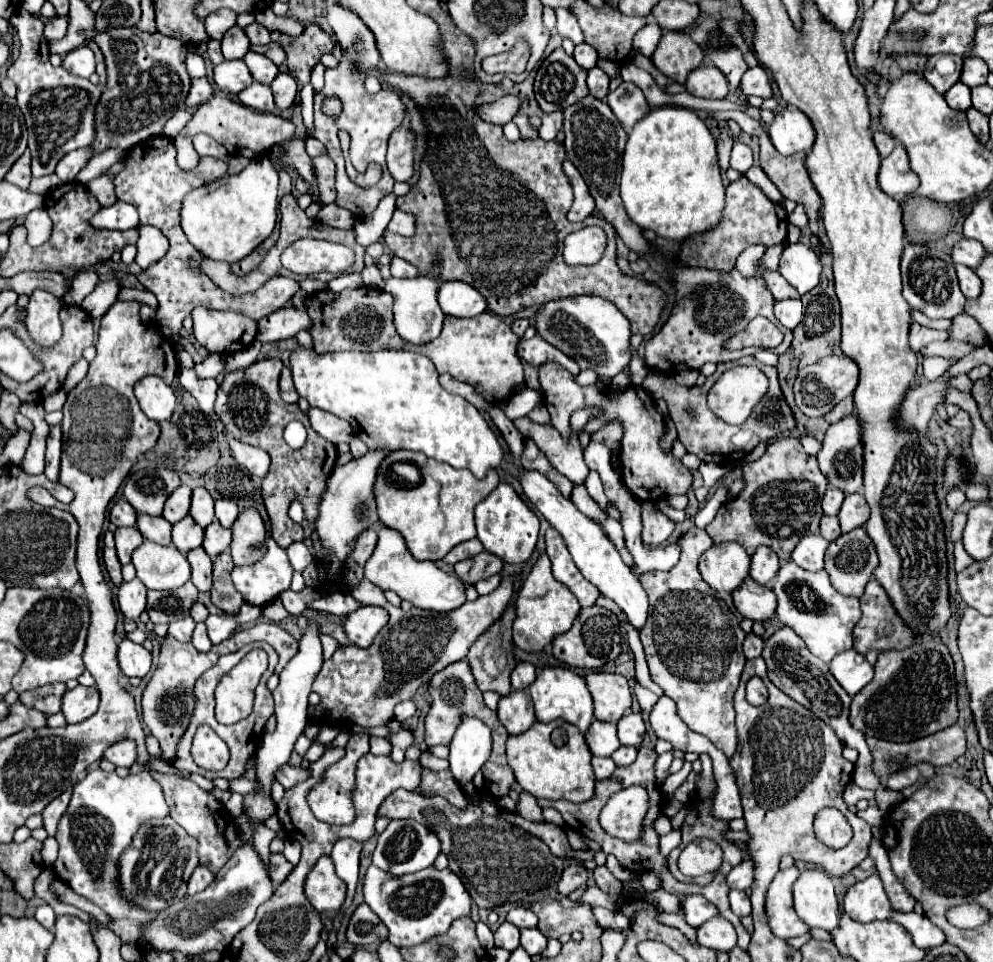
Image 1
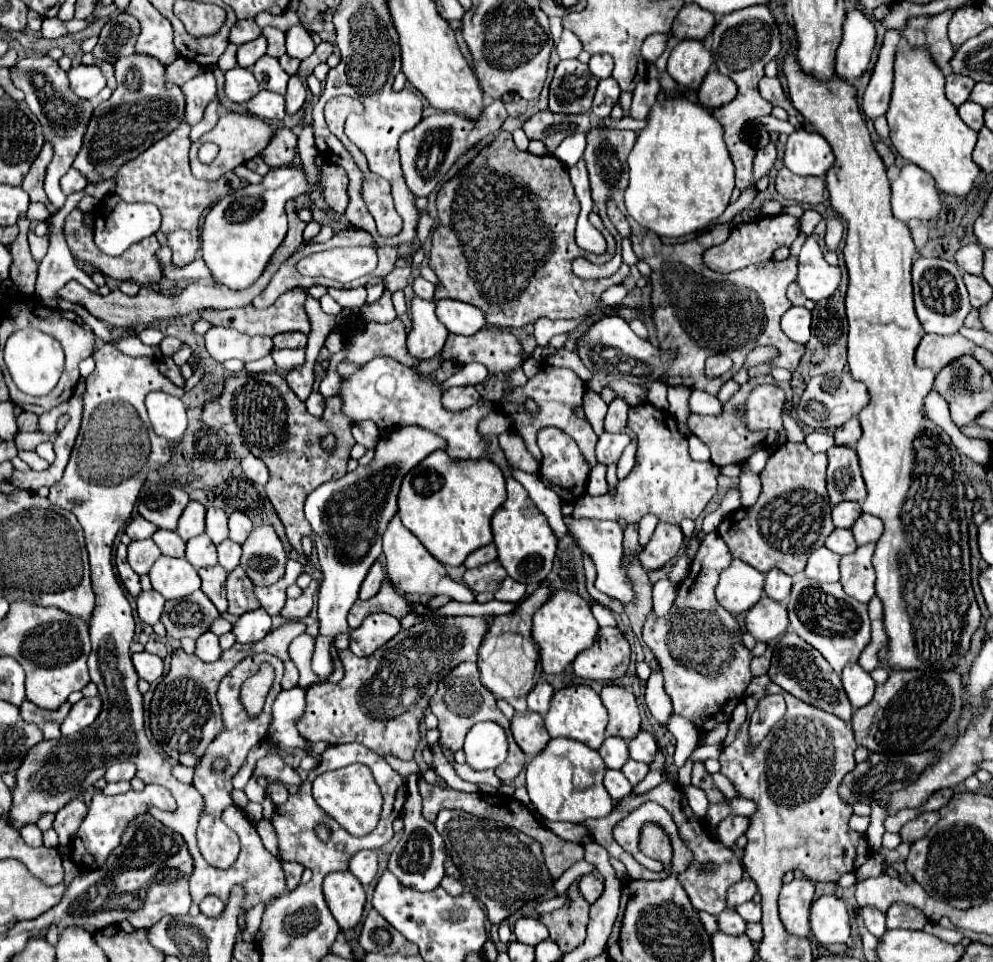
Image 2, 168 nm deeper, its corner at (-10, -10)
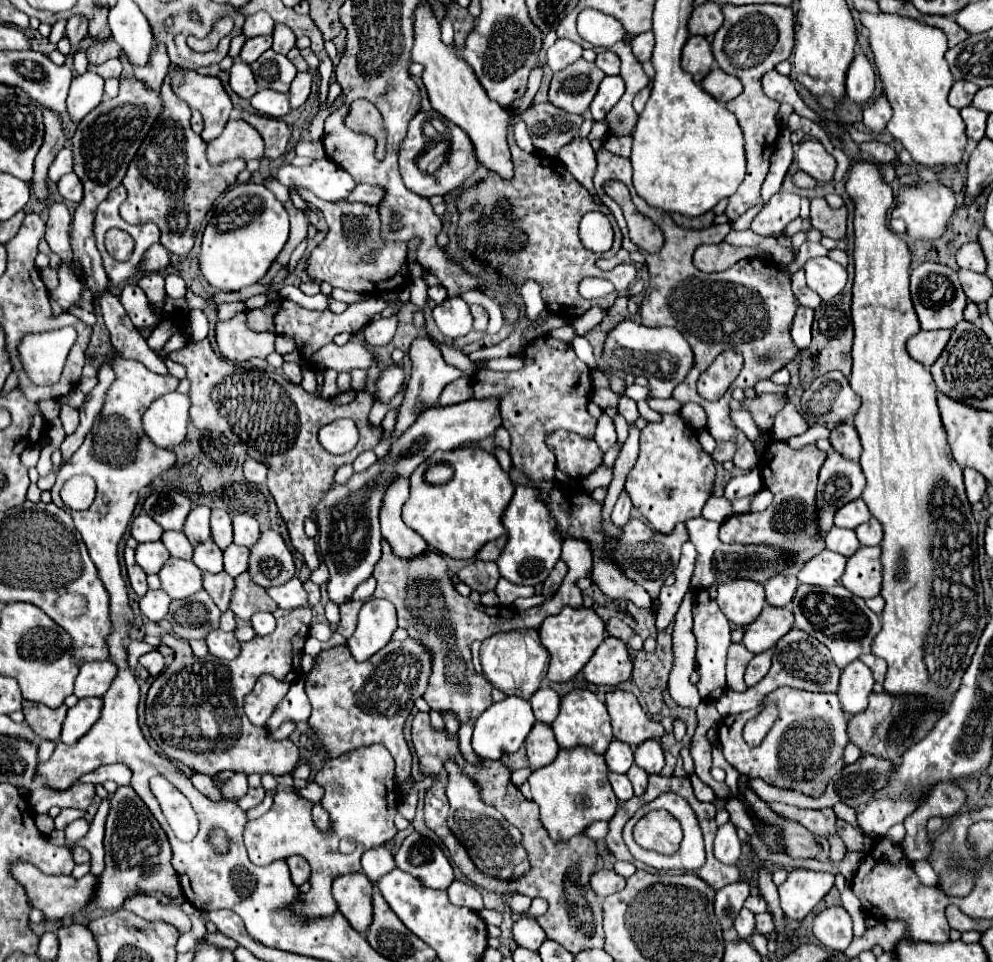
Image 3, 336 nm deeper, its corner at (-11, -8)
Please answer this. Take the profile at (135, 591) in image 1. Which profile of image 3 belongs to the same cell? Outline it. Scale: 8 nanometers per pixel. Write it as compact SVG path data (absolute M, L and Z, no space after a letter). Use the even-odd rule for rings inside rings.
M149 590L143 598L141 598L141 612L153 620L153 622L159 622L167 616L167 610L169 610L169 602L171 598L163 592L163 590Z

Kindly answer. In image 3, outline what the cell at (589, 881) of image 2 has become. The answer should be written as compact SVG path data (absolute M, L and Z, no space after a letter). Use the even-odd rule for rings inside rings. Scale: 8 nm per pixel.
M599 870L591 876L591 888L599 898L605 898L625 888L625 878L619 876L615 870Z

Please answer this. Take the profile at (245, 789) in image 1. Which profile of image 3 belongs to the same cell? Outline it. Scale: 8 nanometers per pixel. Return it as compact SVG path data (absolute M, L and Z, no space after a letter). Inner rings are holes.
M309 782L305 788L301 788L301 790L295 790L299 796L303 796L303 798L307 798L307 800L311 800L311 802L319 802L321 800L321 796L323 796L323 788L319 786L319 784L315 784L315 782Z

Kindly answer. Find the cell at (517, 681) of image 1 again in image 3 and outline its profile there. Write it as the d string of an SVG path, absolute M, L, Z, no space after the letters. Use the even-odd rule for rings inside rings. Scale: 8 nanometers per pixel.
M541 688L531 696L531 706L535 712L535 718L543 724L551 724L557 718L559 712L559 696L551 688Z

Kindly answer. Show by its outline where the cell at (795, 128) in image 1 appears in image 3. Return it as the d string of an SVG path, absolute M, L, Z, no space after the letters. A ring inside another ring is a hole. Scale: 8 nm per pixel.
M805 140L799 144L797 164L803 172L807 172L819 182L831 182L837 168L835 158L823 148L819 140Z

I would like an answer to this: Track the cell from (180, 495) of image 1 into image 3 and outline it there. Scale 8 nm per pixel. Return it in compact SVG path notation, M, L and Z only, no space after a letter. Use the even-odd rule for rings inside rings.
M195 506L187 520L185 520L185 536L189 538L189 542L193 546L197 544L203 544L207 540L211 540L211 526L209 526L209 516L211 516L211 510L207 506Z

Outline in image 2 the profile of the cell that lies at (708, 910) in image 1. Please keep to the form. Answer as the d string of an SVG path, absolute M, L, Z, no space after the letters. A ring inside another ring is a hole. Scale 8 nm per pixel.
M724 910L724 912L718 916L718 928L720 928L724 934L740 936L740 934L744 934L746 922L740 918L740 914L738 914L736 910Z

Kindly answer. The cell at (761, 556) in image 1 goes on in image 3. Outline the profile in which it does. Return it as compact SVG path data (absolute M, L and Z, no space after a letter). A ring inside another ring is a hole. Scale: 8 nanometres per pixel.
M777 574L773 578L769 578L765 582L765 598L767 604L771 606L789 606L793 596L795 596L795 588L797 588L797 578L789 576L789 574Z

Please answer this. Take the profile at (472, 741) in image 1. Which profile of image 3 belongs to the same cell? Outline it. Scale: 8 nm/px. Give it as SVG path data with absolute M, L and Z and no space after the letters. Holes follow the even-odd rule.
M505 696L501 702L493 702L493 706L487 708L477 718L475 730L473 730L473 750L481 758L499 760L505 754L517 752L523 746L533 724L535 724L535 716L529 700L521 700L521 696Z

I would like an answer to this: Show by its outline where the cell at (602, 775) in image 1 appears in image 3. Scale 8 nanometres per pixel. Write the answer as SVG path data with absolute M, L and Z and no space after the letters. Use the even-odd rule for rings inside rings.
M611 772L611 774L609 774L609 782L611 782L613 792L617 794L617 798L619 798L621 802L633 798L633 788L631 788L631 782L629 782L629 778L627 778L625 774L615 774L615 772Z

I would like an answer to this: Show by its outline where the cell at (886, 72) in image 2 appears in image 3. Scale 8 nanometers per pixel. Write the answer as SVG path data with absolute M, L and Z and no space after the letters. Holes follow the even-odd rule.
M881 96L873 104L865 106L865 110L863 110L863 124L871 132L883 132L885 126L887 126L887 122L891 120L891 114L893 112L891 112L889 102Z

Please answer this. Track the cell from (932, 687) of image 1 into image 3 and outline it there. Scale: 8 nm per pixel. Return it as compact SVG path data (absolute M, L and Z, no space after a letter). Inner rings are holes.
M885 692L881 694L871 694L869 696L869 708L861 714L855 714L849 724L847 724L847 734L849 740L863 752L863 754L873 754L879 758L887 758L891 762L899 762L901 754L913 746L915 742L923 740L933 726L939 720L939 712L931 710L925 700L913 698L913 696L903 696L895 698Z

